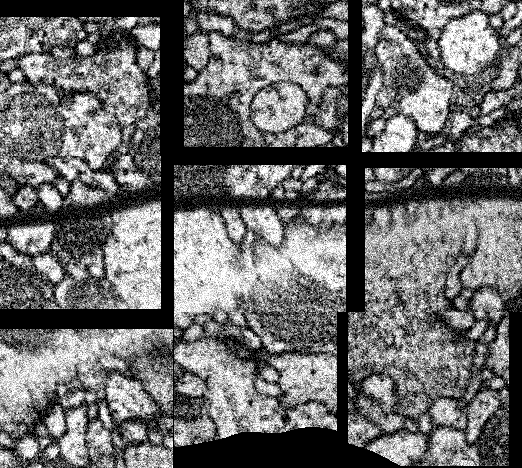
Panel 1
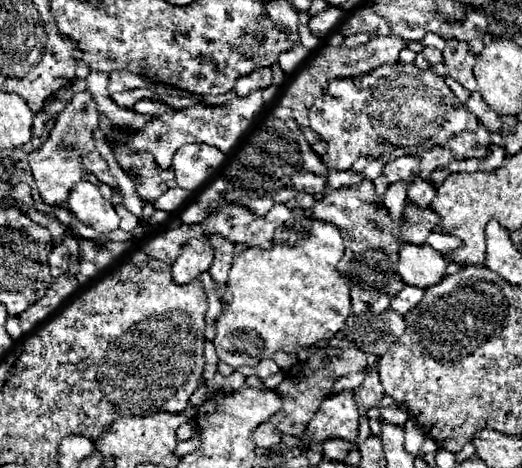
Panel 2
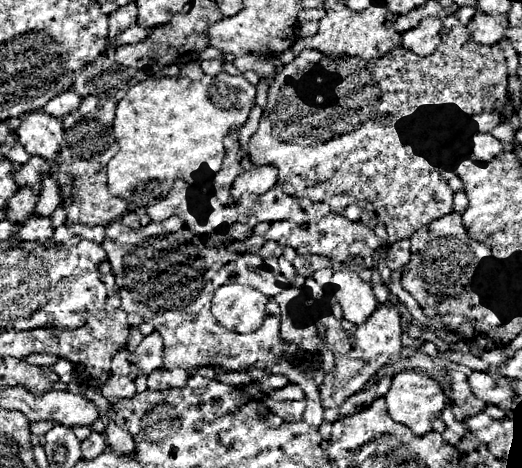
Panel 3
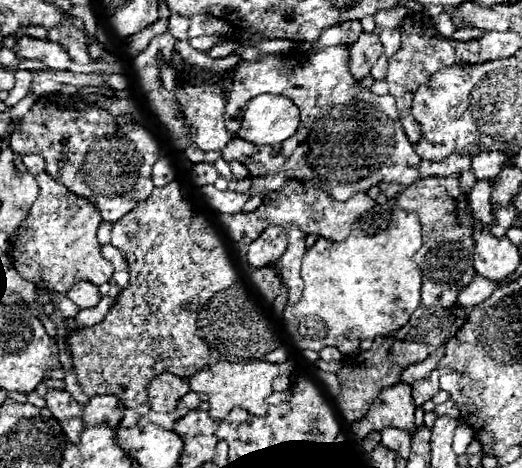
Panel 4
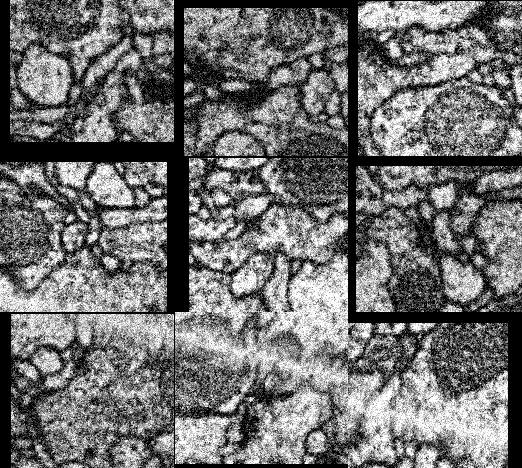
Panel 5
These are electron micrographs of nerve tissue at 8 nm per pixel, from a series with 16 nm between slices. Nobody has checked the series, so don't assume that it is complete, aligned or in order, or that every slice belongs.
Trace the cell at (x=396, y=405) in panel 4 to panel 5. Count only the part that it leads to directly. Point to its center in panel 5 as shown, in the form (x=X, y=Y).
(x=373, y=442)

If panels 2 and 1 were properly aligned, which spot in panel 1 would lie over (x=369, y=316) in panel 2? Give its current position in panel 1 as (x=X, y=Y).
(x=88, y=283)

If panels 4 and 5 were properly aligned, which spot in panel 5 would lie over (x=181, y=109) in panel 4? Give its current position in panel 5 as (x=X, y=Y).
(x=153, y=125)

